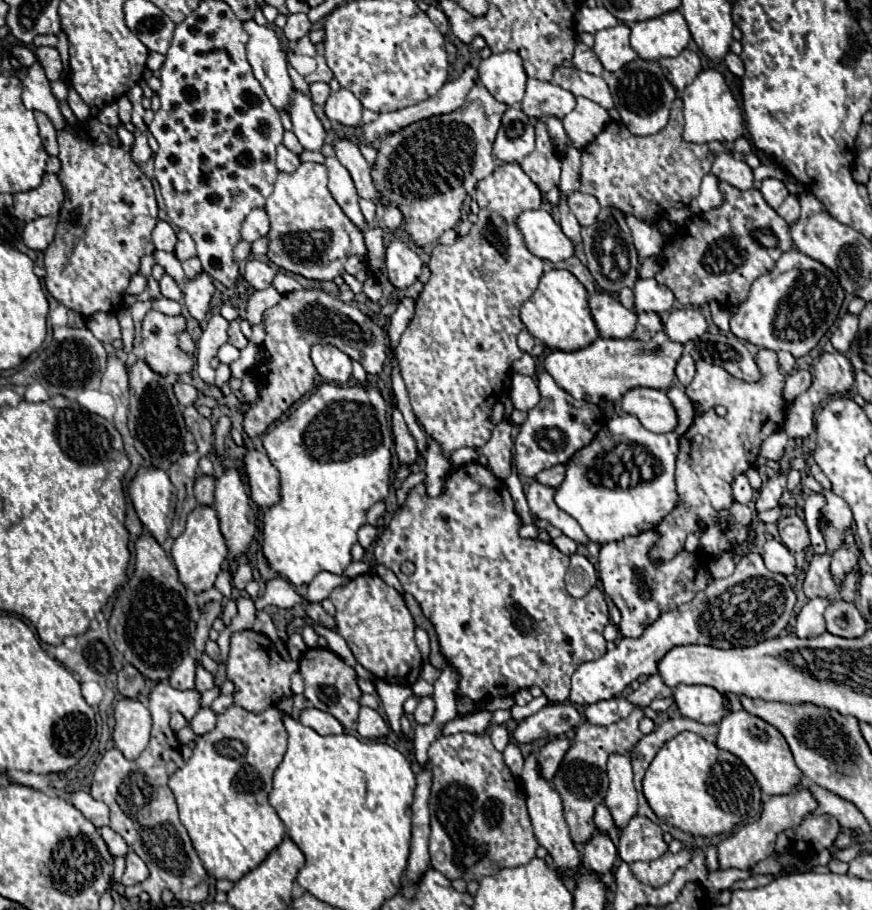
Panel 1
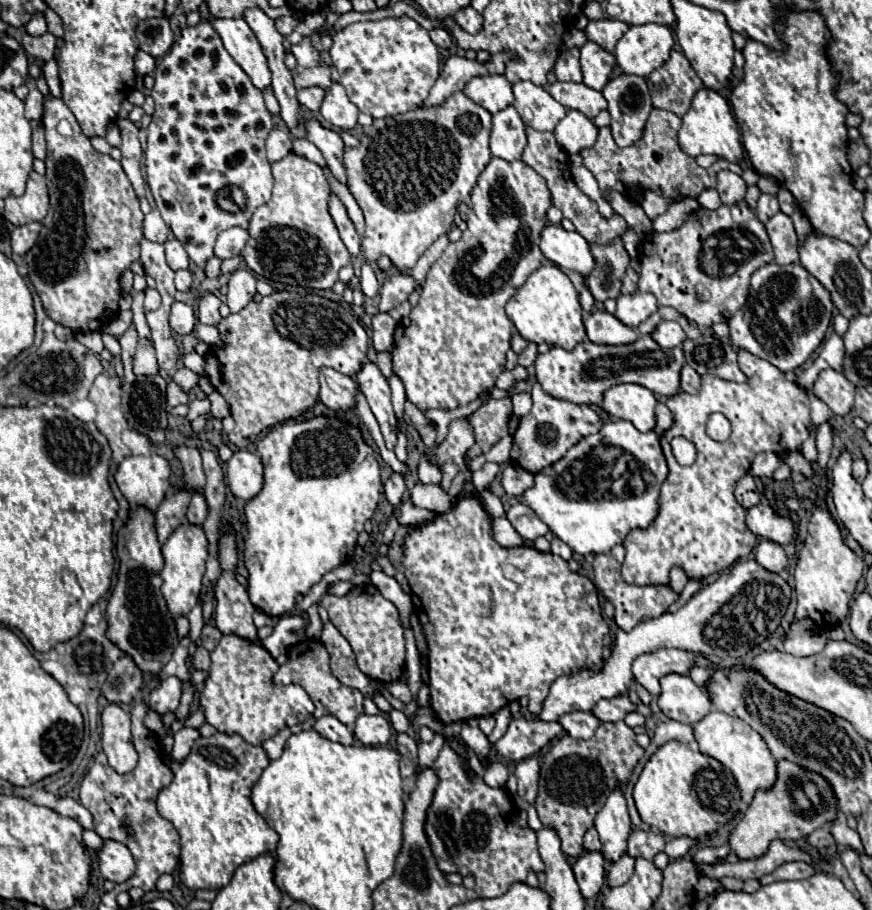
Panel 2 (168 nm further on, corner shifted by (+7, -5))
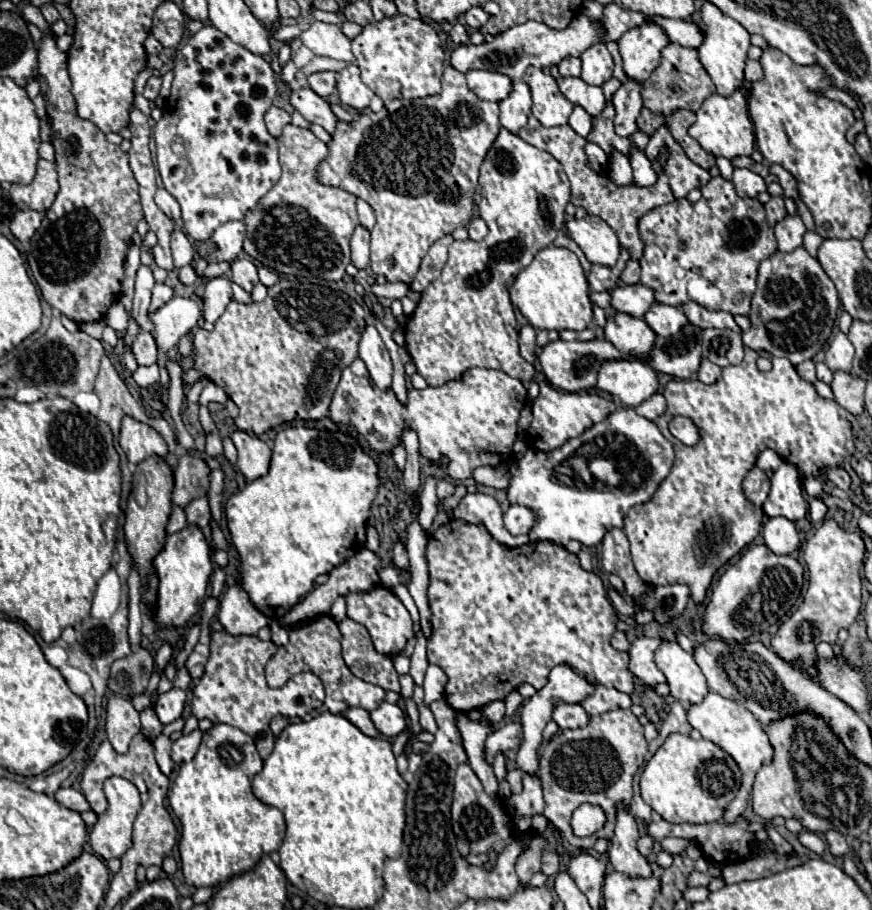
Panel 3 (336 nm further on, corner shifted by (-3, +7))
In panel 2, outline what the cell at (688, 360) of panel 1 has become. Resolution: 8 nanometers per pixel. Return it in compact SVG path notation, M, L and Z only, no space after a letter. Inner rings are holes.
M688 364L682 368L682 380L680 380L680 386L684 392L688 394L696 394L700 390L700 376L694 368L688 368Z

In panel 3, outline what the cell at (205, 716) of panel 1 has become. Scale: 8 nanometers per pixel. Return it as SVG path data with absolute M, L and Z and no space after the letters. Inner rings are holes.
M198 728L192 730L190 734L178 738L172 746L172 760L176 764L192 760L194 754L198 752L198 748L200 748L200 742L202 742L202 730L198 730Z

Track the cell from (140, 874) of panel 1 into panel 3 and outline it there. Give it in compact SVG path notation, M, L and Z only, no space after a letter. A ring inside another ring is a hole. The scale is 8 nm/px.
M118 776L106 780L104 792L108 798L108 810L102 816L98 816L98 822L90 828L90 846L104 860L122 858L126 850L132 846L132 824L140 808L140 794L132 782Z

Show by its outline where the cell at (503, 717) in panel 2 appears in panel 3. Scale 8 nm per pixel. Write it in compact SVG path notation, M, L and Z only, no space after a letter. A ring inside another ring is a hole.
M456 714L456 726L462 736L462 746L468 754L468 762L476 776L482 780L486 792L498 792L498 780L492 772L492 766L484 754L484 742L494 732L492 726L484 726L480 722L472 722L466 714Z

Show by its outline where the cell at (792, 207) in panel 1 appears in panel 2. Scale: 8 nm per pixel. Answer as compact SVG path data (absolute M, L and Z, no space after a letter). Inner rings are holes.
M776 214L766 222L766 232L770 236L774 248L774 262L776 264L792 264L798 262L798 238L792 226L790 216Z

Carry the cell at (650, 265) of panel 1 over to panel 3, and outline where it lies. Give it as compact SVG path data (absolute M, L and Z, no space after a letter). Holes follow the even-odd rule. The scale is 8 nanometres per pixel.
M630 260L620 276L624 284L638 284L640 282L640 260Z

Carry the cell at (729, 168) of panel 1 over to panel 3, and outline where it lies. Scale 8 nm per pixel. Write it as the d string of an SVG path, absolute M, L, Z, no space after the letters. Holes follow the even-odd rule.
M734 168L732 184L742 198L746 198L746 196L756 198L760 192L766 190L766 182L762 180L762 176L758 176L756 172L752 172L748 168Z

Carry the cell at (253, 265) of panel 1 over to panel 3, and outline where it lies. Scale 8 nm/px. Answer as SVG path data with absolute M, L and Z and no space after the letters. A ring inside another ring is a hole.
M234 260L232 264L232 282L236 282L246 292L252 292L254 284L258 284L258 270L250 260Z

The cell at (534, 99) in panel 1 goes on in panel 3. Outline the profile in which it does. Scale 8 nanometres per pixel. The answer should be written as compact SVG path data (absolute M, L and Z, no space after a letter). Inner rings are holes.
M530 66L524 74L524 82L530 86L532 92L532 114L544 126L568 124L568 116L574 104L560 92L550 72Z

